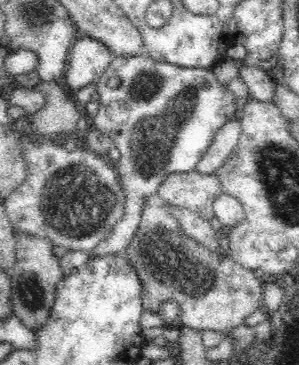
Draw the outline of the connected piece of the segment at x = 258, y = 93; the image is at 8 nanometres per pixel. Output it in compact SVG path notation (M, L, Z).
M243 61L236 63L239 77L248 87L248 95L261 102L273 101L275 82L271 74L258 66L248 66Z

